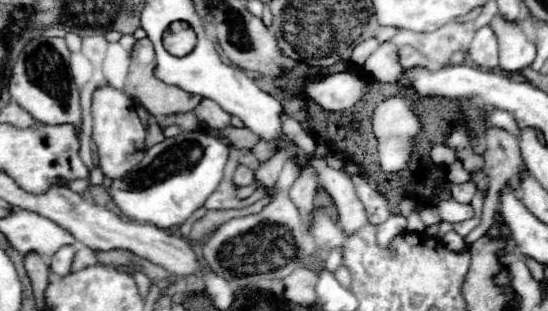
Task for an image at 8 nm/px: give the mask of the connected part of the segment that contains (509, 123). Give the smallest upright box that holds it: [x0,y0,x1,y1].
[488,110,520,136]

